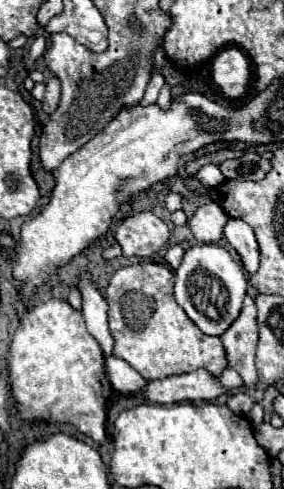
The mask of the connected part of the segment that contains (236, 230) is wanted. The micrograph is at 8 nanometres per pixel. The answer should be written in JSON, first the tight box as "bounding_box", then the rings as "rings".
{"bounding_box":[225,217,259,273],"rings":[[[229,217],[225,225],[225,237],[229,245],[239,253],[247,273],[255,273],[259,269],[259,245],[255,241],[253,229],[245,221]]]}

